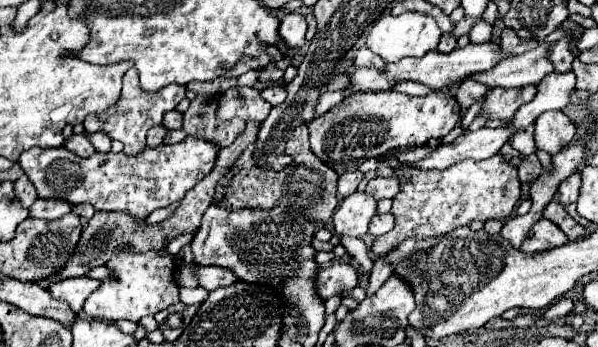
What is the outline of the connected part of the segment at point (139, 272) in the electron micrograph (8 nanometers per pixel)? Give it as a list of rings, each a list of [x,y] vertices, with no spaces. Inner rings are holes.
[[[122,248],[118,250],[118,254],[114,254],[114,258],[106,266],[114,270],[116,278],[114,282],[102,280],[100,288],[86,298],[82,310],[92,318],[108,320],[108,322],[126,318],[138,322],[142,316],[156,314],[166,306],[180,302],[178,284],[174,282],[174,270],[176,270],[174,256],[158,256],[158,250],[146,254],[134,254],[132,250]]]

